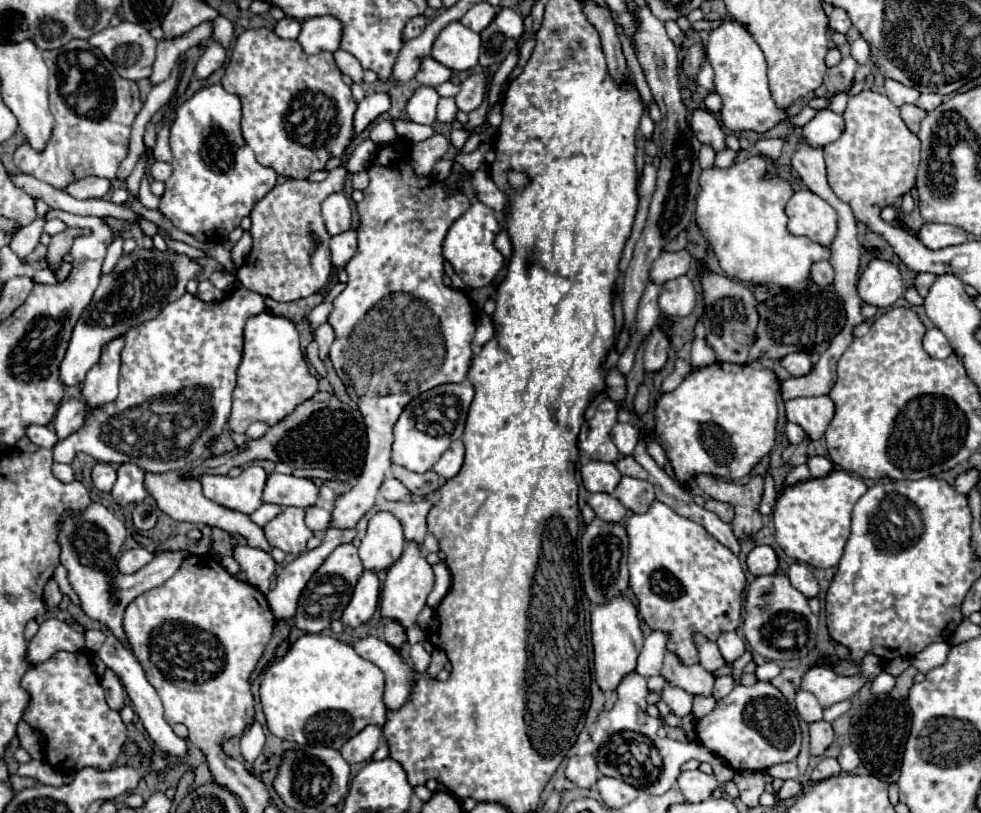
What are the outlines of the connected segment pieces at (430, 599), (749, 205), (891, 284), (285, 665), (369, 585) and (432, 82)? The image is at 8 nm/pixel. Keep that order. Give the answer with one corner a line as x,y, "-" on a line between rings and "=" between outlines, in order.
443,562
433,566
433,572
435,572
435,586
433,586
431,594
427,596
427,606
431,606
431,608
435,608
439,604
439,600
447,594
449,586
451,586
451,574
=
749,156
729,168
707,168
699,174
699,198
695,210
695,222
705,236
707,244
713,248
721,268
729,278
739,278
757,284
757,296
767,296
767,292
783,292
783,288
803,288
809,284
809,268
815,260
829,260
829,248
815,244
807,238
793,236
787,230
785,204
793,196
791,184
769,172
767,156
=
871,260
859,278
857,290
865,304
885,308
903,296
905,286
895,264
885,260
=
303,634
291,644
291,650
279,664
267,668
261,682
261,704
271,734
299,746
303,746
305,736
309,746
319,744
335,750
339,750
349,738
357,736
369,724
383,728
387,712
383,702
383,672
373,662
361,658
349,644
323,634
=
365,570
355,586
353,598
345,608
341,622
351,628
361,626
375,614
377,602
379,602
379,578
373,570
=
427,56
421,60
421,68
415,78
425,86
439,86
451,78
451,70
441,62
433,60
431,56

